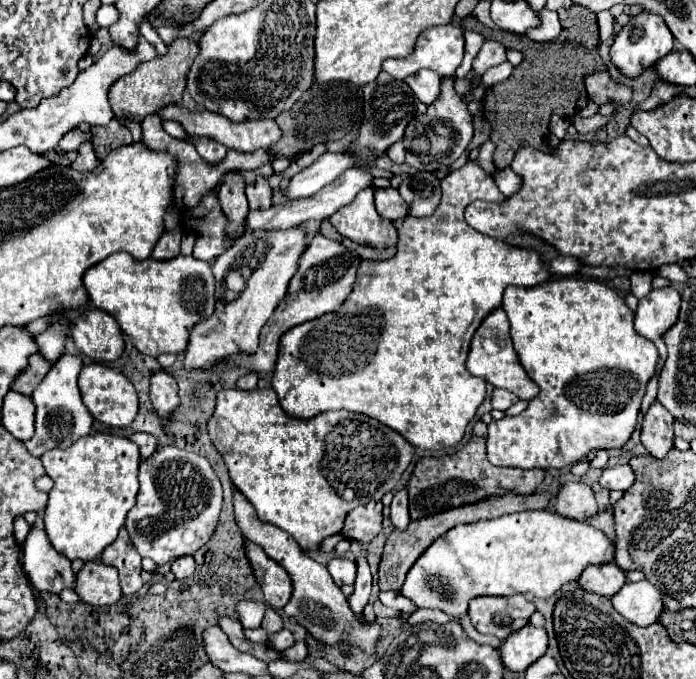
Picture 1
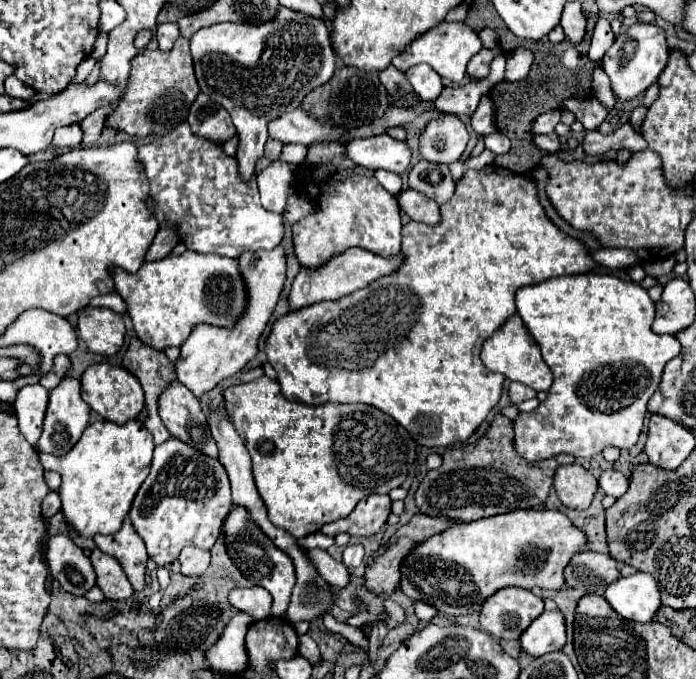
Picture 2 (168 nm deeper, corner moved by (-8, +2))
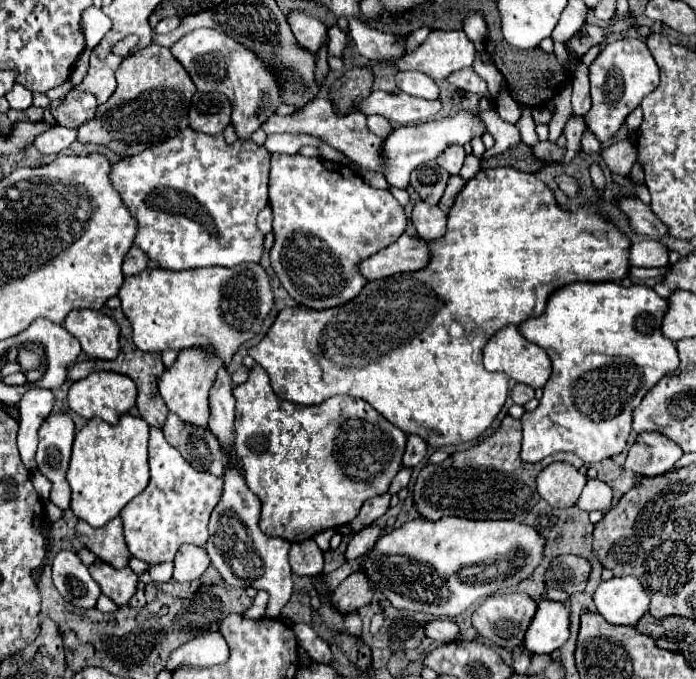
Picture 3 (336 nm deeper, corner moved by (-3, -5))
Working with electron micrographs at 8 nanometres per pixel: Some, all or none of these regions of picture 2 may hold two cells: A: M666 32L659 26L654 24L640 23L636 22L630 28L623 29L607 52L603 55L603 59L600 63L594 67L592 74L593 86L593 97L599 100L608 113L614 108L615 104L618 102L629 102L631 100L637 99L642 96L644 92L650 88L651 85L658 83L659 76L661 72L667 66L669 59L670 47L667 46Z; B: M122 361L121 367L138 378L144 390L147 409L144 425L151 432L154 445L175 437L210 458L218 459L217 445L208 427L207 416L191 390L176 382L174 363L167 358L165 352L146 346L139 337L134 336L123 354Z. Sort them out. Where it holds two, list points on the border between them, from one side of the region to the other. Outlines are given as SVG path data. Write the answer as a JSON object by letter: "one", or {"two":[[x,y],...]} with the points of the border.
{"A":{"two":[[600,63],[601,68],[610,81],[610,89],[617,100]]},"B":{"two":[[175,381],[158,397],[157,401],[158,416],[171,436]]}}

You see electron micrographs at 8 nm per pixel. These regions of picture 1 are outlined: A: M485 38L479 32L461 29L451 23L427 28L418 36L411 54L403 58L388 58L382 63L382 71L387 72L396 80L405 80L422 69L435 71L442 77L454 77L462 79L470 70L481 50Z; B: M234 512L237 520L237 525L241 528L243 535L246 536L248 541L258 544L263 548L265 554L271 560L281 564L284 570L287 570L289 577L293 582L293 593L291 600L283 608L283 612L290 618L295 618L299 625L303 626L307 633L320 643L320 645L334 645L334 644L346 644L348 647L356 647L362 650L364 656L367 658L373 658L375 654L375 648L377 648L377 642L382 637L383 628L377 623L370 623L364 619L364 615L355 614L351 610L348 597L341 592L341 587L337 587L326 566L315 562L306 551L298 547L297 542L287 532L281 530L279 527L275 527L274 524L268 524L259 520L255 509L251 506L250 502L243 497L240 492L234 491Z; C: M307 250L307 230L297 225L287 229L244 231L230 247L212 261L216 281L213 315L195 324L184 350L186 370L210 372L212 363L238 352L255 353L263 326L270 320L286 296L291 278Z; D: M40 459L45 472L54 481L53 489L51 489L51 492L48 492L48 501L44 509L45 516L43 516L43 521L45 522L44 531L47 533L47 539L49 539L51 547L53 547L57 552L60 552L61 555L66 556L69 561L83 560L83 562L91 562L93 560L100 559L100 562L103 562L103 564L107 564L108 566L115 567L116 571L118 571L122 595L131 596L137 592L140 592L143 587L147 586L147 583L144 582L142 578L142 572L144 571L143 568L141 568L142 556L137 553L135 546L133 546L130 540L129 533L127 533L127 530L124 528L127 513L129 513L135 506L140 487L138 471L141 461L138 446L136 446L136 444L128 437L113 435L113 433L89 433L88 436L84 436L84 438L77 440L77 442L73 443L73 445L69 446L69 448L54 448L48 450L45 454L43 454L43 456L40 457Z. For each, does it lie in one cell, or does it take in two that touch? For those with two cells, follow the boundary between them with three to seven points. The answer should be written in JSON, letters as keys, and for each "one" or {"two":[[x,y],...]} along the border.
{"A":{"two":[[463,30],[463,57],[455,70],[455,77]]},"B":"one","C":"one","D":{"two":[[123,528],[100,554],[100,558]]}}

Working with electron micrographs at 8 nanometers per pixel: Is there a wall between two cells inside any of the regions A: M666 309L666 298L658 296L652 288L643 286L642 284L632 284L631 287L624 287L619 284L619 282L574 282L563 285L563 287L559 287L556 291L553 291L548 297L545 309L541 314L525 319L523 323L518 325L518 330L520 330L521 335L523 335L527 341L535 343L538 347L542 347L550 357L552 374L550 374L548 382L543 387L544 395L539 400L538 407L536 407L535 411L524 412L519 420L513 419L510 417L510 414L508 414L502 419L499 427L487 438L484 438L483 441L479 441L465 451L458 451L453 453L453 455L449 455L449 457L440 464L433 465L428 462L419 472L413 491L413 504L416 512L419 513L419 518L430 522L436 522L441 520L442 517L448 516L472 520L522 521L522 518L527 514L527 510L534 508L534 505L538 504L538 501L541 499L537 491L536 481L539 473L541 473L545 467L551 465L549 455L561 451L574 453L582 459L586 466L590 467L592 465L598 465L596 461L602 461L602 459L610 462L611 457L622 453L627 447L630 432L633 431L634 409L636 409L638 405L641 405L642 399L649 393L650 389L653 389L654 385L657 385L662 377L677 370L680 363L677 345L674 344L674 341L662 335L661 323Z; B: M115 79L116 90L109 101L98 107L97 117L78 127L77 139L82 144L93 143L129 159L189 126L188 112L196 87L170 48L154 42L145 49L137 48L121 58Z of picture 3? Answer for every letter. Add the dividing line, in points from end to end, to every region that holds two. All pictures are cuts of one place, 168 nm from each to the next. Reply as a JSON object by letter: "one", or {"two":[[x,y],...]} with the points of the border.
{"A":{"two":[[519,420],[522,432],[519,456],[526,462],[531,463],[547,457]]},"B":"one"}

